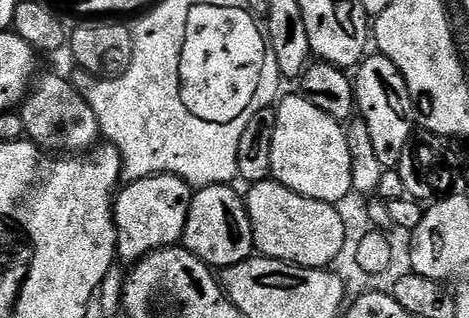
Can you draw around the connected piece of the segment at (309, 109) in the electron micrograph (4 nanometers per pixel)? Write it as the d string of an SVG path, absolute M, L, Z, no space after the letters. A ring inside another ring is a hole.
M283 95L276 104L276 134L272 134L272 176L278 183L288 186L292 191L307 196L313 200L323 200L325 204L337 205L338 200L342 200L346 195L352 192L352 158L348 154L348 142L346 141L346 133L343 125L337 120L333 120L328 114L324 114L324 110L320 110L305 95L298 96Z

